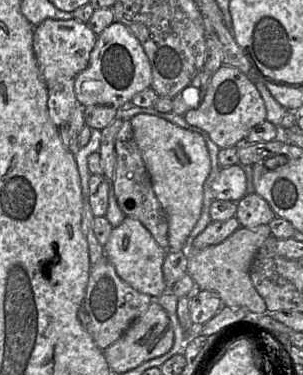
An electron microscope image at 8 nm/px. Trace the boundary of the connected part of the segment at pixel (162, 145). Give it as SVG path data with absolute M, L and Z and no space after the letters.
M141 113L130 120L154 193L167 217L167 251L186 251L190 233L201 216L203 186L211 170L205 140L197 132L154 115Z

